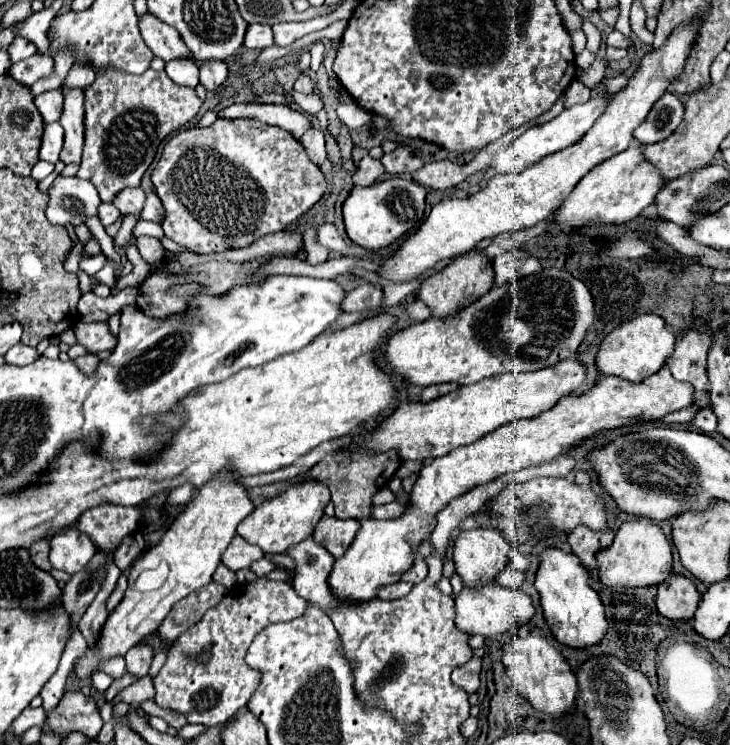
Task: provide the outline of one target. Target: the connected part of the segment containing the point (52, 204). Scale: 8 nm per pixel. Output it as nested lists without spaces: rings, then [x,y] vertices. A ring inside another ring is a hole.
[[[57,176],[49,188],[47,218],[59,226],[81,226],[87,218],[97,216],[101,198],[95,186],[77,176],[63,178]]]

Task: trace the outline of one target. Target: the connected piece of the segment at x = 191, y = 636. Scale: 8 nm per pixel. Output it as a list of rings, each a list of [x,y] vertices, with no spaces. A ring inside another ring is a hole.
[[[257,578],[257,582],[239,584],[239,586],[231,588],[215,608],[207,610],[197,624],[193,624],[189,630],[185,630],[173,642],[173,648],[167,654],[167,662],[163,664],[159,674],[153,678],[153,684],[155,684],[155,690],[157,690],[155,702],[161,708],[171,708],[171,710],[183,714],[189,724],[215,726],[215,724],[223,724],[223,722],[231,720],[237,714],[237,710],[247,706],[247,702],[251,700],[253,692],[257,690],[257,686],[261,682],[261,672],[247,666],[245,662],[247,648],[253,642],[255,634],[259,634],[269,624],[289,622],[289,620],[295,620],[295,618],[303,616],[307,612],[307,606],[309,606],[309,602],[303,600],[295,592],[295,588],[287,582]],[[200,650],[210,651],[210,658],[207,662],[195,660],[195,656]]]

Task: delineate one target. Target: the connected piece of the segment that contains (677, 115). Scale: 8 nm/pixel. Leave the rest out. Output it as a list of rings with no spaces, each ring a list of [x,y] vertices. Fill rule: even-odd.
[[[663,94],[651,108],[649,116],[639,124],[635,132],[635,140],[639,144],[655,144],[659,140],[665,140],[675,132],[675,128],[683,120],[683,104],[675,94]]]

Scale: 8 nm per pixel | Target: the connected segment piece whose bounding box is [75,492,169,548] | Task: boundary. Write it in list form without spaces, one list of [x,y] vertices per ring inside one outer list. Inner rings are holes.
[[[163,492],[161,496],[157,496],[157,500],[141,504],[141,508],[121,508],[111,504],[91,508],[81,516],[75,528],[87,532],[91,540],[97,544],[97,548],[117,548],[127,534],[137,530],[143,506],[163,506],[167,496],[169,492]]]

